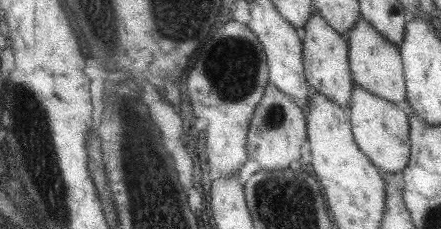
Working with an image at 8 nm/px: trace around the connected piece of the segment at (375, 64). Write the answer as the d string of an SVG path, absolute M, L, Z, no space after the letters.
M360 17L347 30L348 63L353 82L369 93L397 103L406 100L399 48L388 42L369 22Z

